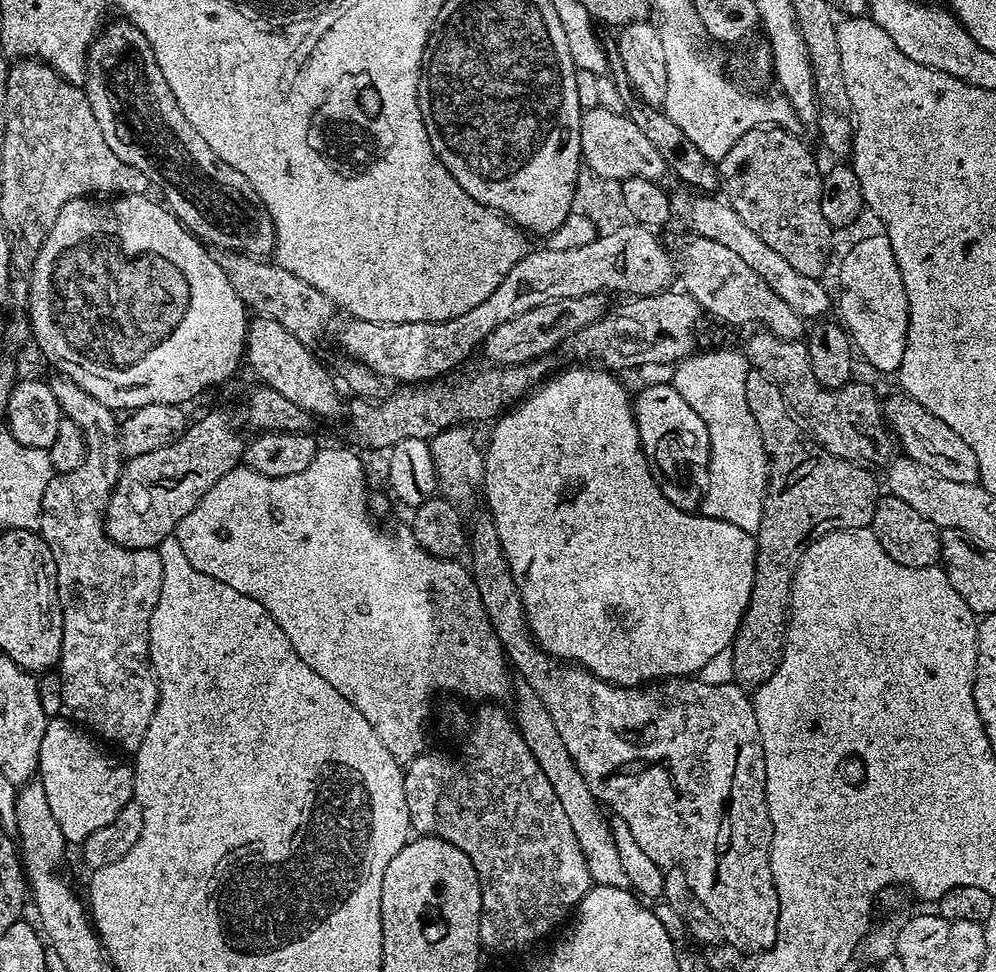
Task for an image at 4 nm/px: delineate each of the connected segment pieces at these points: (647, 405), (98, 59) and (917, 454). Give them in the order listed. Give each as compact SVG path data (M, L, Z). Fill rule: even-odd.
M671 382L648 384L640 393L635 393L632 417L636 420L638 438L648 463L664 479L664 496L670 498L674 506L685 510L695 509L698 504L697 497L687 496L680 489L679 482L672 479L680 472L680 460L684 464L707 465L710 458L710 434L706 430L706 422L702 422L702 418L694 414L694 406L690 406L690 402L686 402L686 398L678 394Z
M123 19L103 25L102 31L88 47L84 65L82 87L88 96L90 110L94 110L94 118L98 118L102 138L106 138L110 150L114 150L114 154L118 154L118 158L122 158L126 166L142 170L149 185L156 187L157 184L160 187L159 195L168 211L175 214L177 220L201 244L216 250L267 257L276 247L276 231L274 222L266 206L258 198L254 186L250 186L247 178L238 174L234 166L222 162L222 158L218 158L214 150L210 150L206 138L202 138L202 134L198 134L198 130L194 130L194 126L186 122L186 114L182 114L168 80L162 78L162 70L154 58L154 50L146 34L142 34L142 30L138 30L138 26L134 26L131 19Z
M897 394L889 400L885 399L882 407L885 421L893 437L898 441L899 447L900 444L904 447L901 448L903 455L934 470L934 474L942 478L950 478L950 482L974 484L979 481L980 467L974 450L970 450L970 446L966 446L966 442L962 442L962 438L958 438L958 434L954 434L954 430L950 430L946 422L942 422L942 418L930 414L930 410L922 406L922 402Z

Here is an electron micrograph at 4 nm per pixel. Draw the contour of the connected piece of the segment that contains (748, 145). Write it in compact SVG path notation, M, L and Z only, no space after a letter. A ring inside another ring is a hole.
M765 126L746 130L734 146L730 146L730 154L718 161L719 174L722 181L722 192L726 202L770 246L770 250L782 254L798 274L806 274L817 278L823 277L828 268L828 259L832 256L832 236L834 230L822 218L822 168L816 165L812 152L800 141L801 137L788 132L779 126Z

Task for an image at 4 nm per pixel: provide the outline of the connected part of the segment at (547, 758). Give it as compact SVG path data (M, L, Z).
M523 682L513 683L510 692L516 695L514 723L524 735L524 740L530 746L538 766L546 774L546 778L550 778L550 786L554 786L554 794L558 794L558 802L562 802L562 810L566 810L566 818L570 818L574 838L578 838L578 846L582 846L582 854L586 858L593 885L628 888L625 867L622 866L621 856L614 846L613 835L608 825L609 817L590 790L590 786L586 786L586 778L582 778L576 763L570 758L570 750L566 750L565 744L562 743L562 734L558 734L550 714L544 708L542 698L538 698L533 688Z

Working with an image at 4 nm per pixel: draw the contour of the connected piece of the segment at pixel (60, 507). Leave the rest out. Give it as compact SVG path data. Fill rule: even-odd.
M52 374L47 377L47 381L50 390L54 390L54 398L58 398L61 413L76 423L86 442L86 454L78 470L53 475L46 486L46 494L42 494L38 529L46 546L50 546L54 554L58 598L64 615L58 665L64 707L69 713L72 711L70 716L75 723L95 734L101 741L109 745L117 744L125 748L128 754L135 754L142 746L142 738L146 738L150 718L154 718L160 697L156 673L152 671L152 659L148 656L148 631L154 606L158 606L158 594L162 594L162 558L154 548L118 546L104 532L104 508L108 504L112 487L118 482L122 467L117 413L102 406L94 394L86 394L86 390L82 390L82 386L75 384L68 376Z

